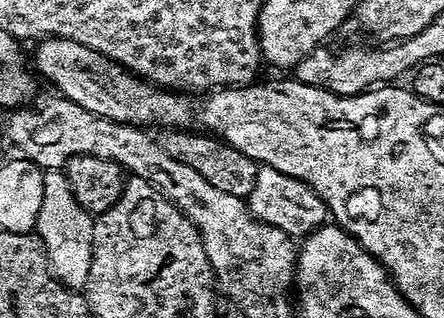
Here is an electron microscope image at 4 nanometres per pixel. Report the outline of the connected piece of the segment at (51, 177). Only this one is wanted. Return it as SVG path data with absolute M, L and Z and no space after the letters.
M45 170L44 179L42 207L38 212L35 234L44 243L53 275L65 287L87 288L92 260L93 216L86 209L82 209L82 205L78 205L78 201L72 196L68 176L63 170Z

